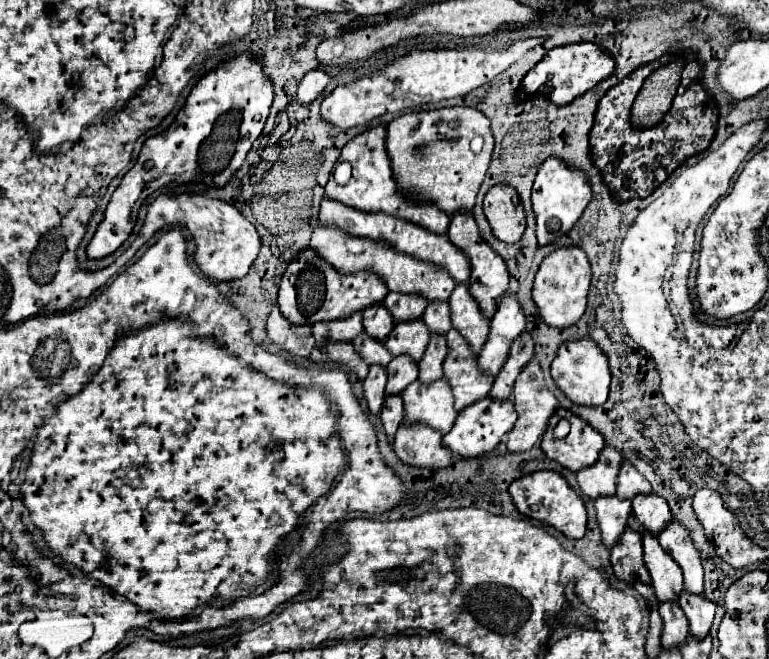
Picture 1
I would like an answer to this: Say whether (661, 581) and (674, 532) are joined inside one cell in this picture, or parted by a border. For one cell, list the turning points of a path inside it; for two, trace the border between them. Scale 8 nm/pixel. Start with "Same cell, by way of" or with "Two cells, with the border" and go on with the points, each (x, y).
Two cells, with the border (657, 535), (660, 546), (667, 550), (668, 554), (671, 554), (672, 558), (680, 565), (683, 572), (684, 587)

